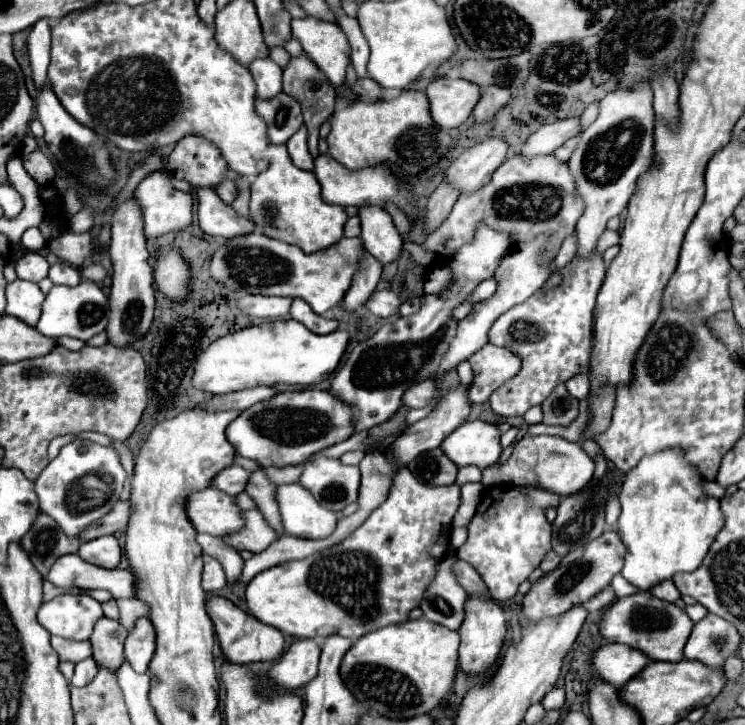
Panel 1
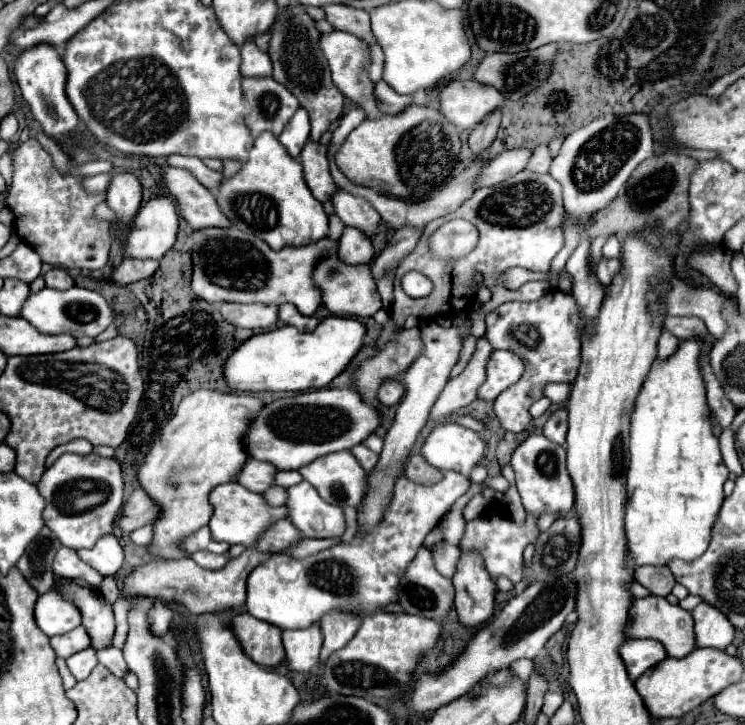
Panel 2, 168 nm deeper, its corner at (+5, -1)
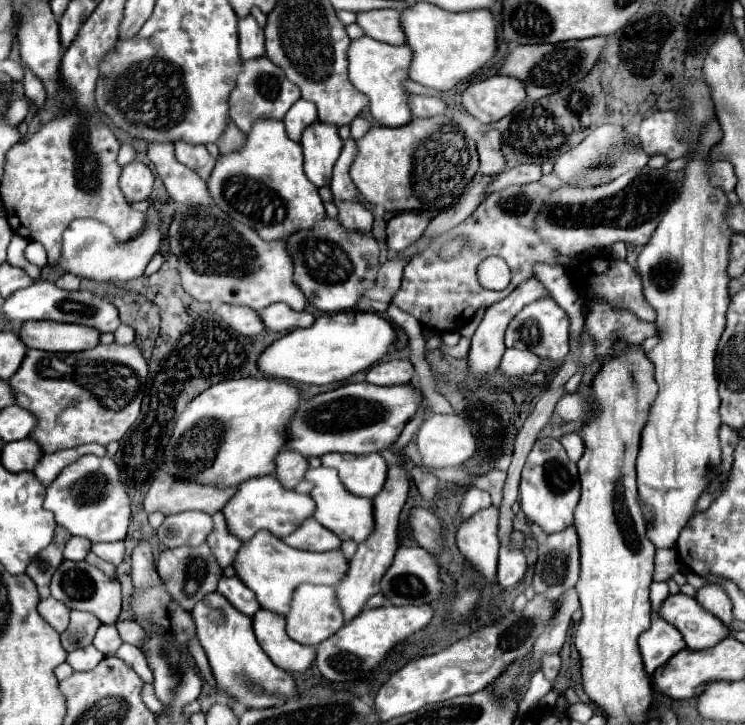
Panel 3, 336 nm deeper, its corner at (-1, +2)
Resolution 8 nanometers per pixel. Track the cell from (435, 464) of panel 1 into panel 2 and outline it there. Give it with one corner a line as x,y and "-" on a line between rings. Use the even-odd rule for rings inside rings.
413,454
405,466
405,476
411,480
411,482
417,482
417,484
425,484
425,486
431,486
431,484
437,484
441,478
443,478
443,472
433,468
431,464
425,462
425,458
421,454

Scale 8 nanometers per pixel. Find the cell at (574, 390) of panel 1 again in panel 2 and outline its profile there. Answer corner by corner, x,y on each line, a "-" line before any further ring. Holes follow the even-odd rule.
547,384
545,396
551,398
551,402
565,402
569,396
569,384

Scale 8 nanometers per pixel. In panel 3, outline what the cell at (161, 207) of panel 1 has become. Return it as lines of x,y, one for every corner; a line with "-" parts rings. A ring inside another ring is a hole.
75,219
63,233
63,253
57,267
67,273
95,279
95,281
129,281
143,275
153,255
161,251
161,245
163,245
161,221
153,227
147,225
137,237
117,247
115,237
109,231
105,231
101,223
91,219

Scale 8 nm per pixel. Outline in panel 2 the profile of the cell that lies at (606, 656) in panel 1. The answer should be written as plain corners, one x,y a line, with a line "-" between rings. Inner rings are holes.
631,638
621,646
621,658
627,666
629,678
637,680
645,670
653,668
655,664
659,664
661,660
667,658
665,648
651,638

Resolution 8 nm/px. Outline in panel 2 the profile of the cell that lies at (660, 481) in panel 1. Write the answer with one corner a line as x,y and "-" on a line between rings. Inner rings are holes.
691,338
679,344
679,350
669,358
657,358
641,386
631,414
631,466
627,470
627,506
625,530
629,542
629,566
667,564
671,558
691,562
699,558
711,538
711,526
723,504
723,482
729,476
719,452
719,438
713,434
711,410
707,404
707,390
701,374
701,342

